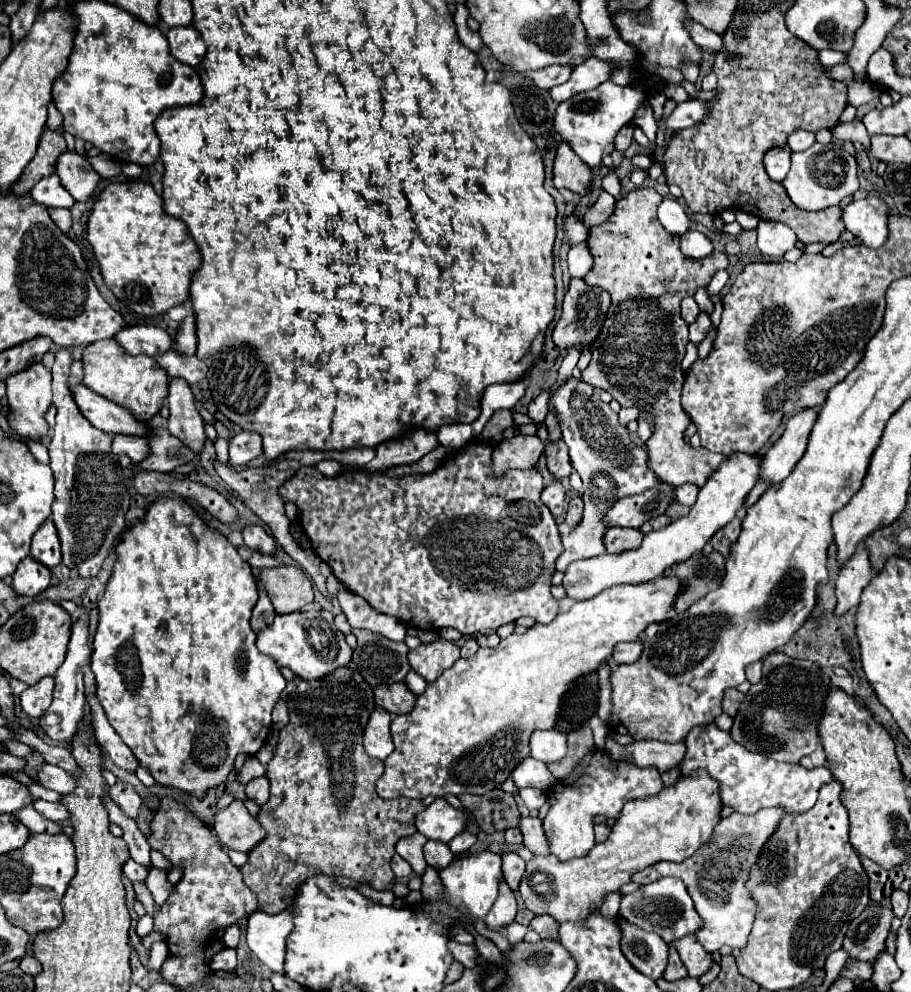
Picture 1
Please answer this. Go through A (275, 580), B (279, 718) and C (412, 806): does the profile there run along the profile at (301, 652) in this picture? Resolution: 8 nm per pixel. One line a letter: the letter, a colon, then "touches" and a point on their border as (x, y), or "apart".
A: touches (292, 611)
B: apart
C: touches (320, 677)

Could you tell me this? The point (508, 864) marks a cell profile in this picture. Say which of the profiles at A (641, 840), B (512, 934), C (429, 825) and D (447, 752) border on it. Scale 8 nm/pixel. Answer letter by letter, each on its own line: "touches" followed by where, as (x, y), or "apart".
A: touches (522, 877)
B: apart
C: apart
D: apart

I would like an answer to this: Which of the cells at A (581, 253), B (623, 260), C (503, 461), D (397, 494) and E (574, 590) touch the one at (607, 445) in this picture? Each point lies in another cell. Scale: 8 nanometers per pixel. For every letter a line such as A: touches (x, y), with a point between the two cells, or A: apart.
A: apart
B: touches (649, 467)
C: apart
D: touches (561, 554)
E: touches (584, 558)

